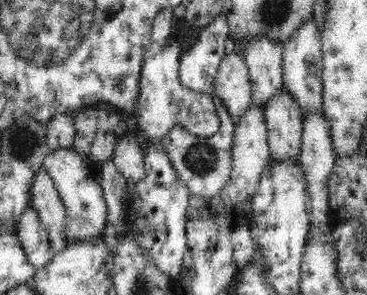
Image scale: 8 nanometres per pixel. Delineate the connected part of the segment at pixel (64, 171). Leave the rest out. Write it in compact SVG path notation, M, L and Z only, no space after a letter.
M57 148L43 158L43 169L52 177L59 196L66 209L67 245L86 239L92 243L105 241L107 226L107 202L104 190L99 184L101 169L90 161L86 155L72 148Z

